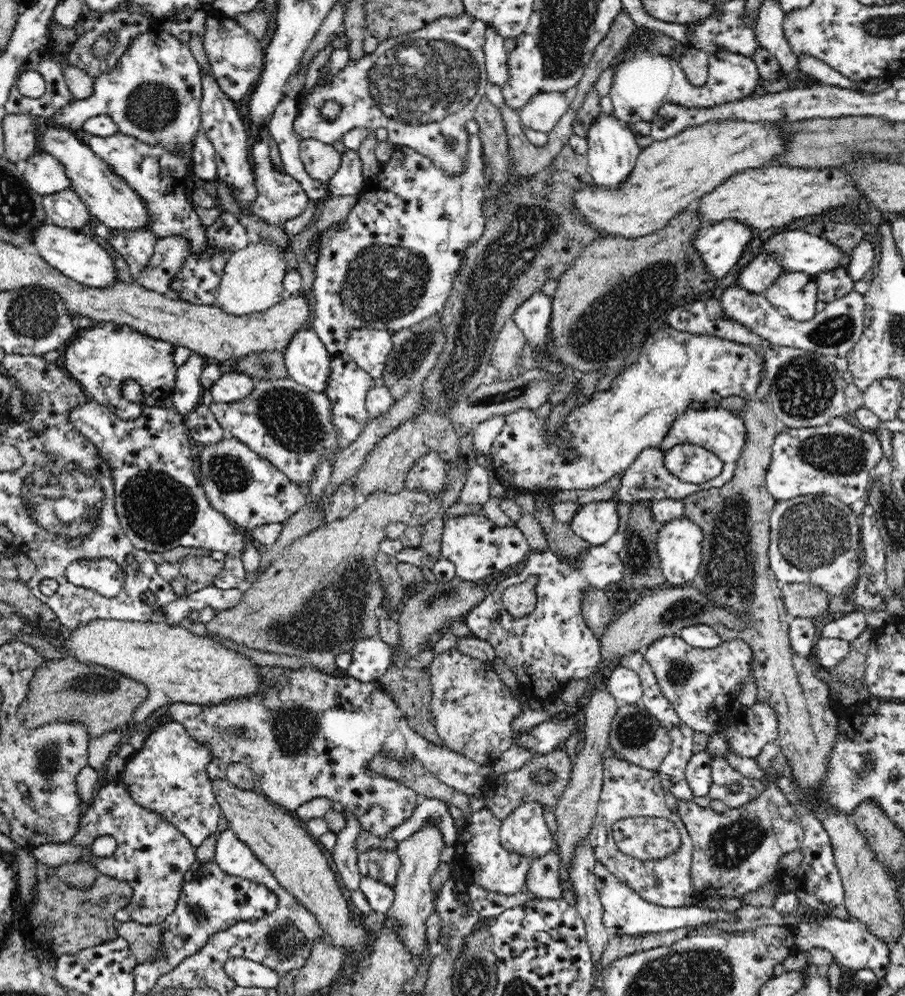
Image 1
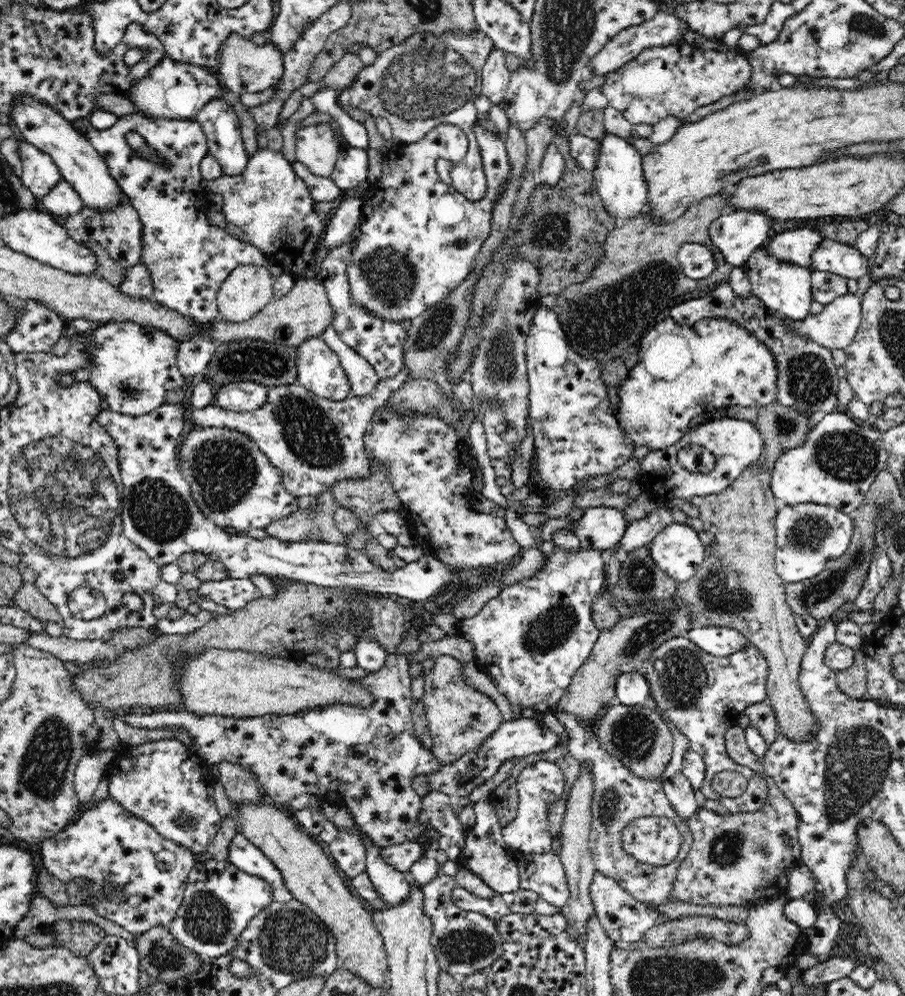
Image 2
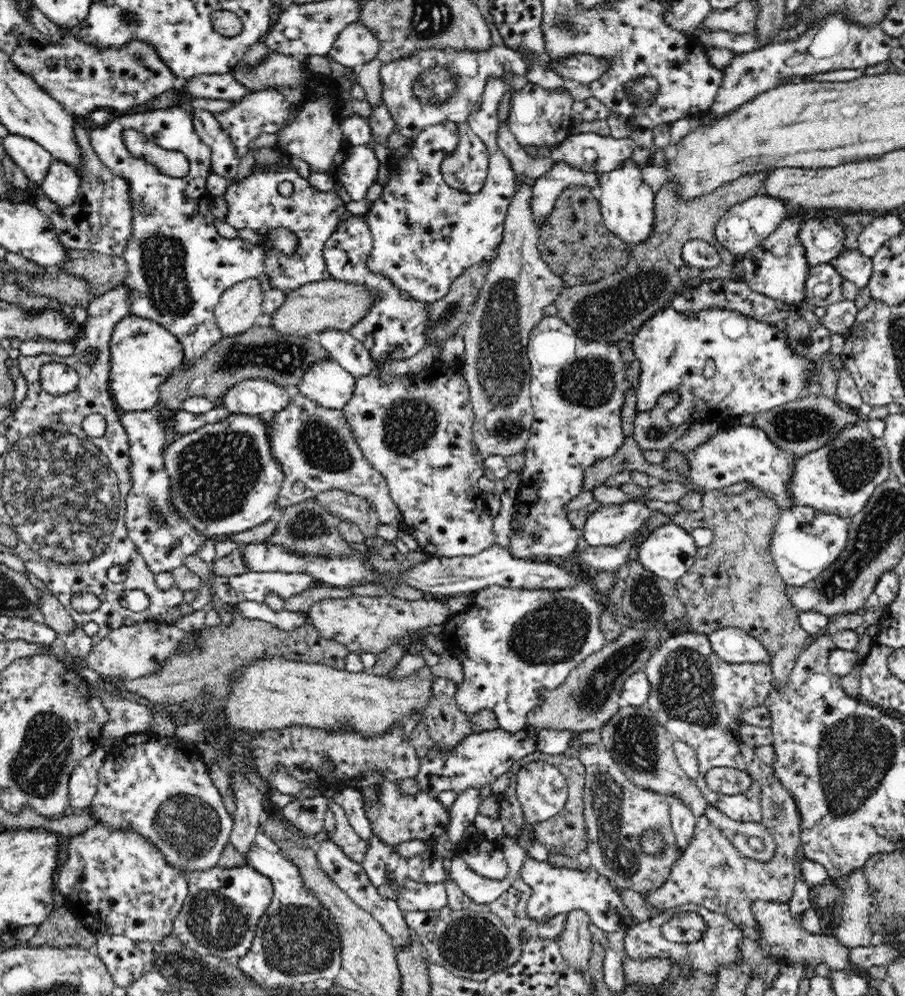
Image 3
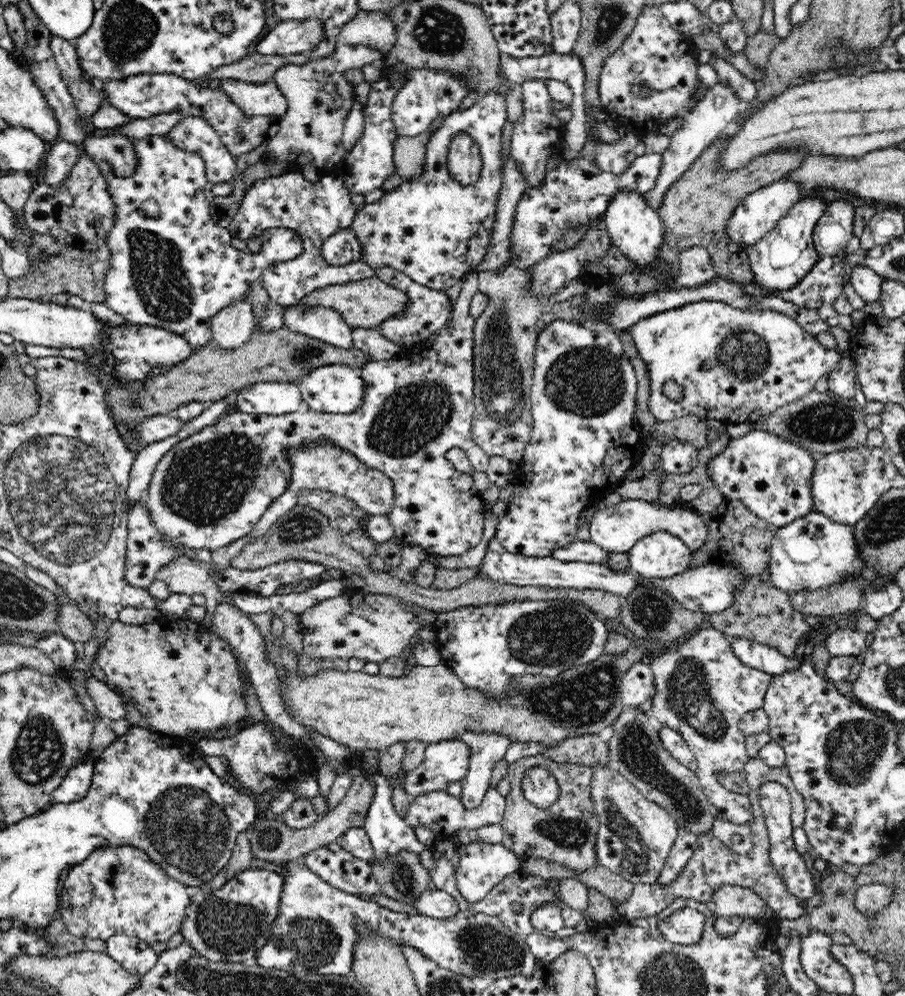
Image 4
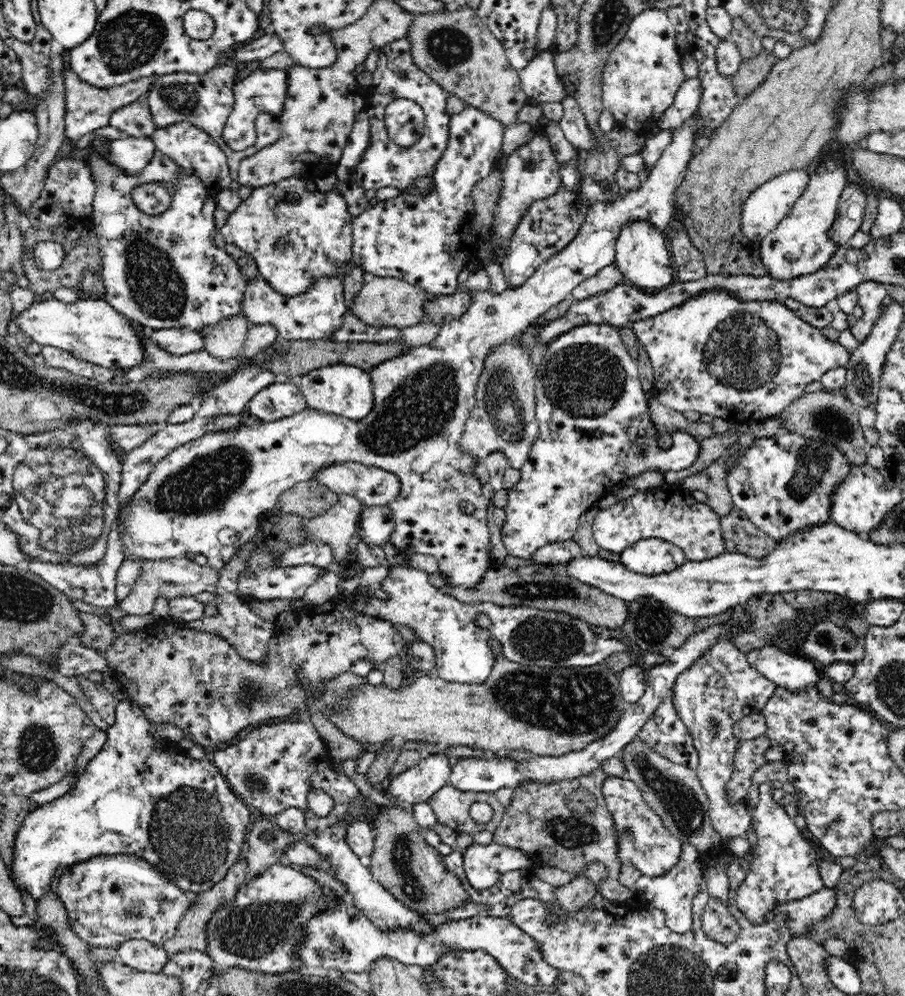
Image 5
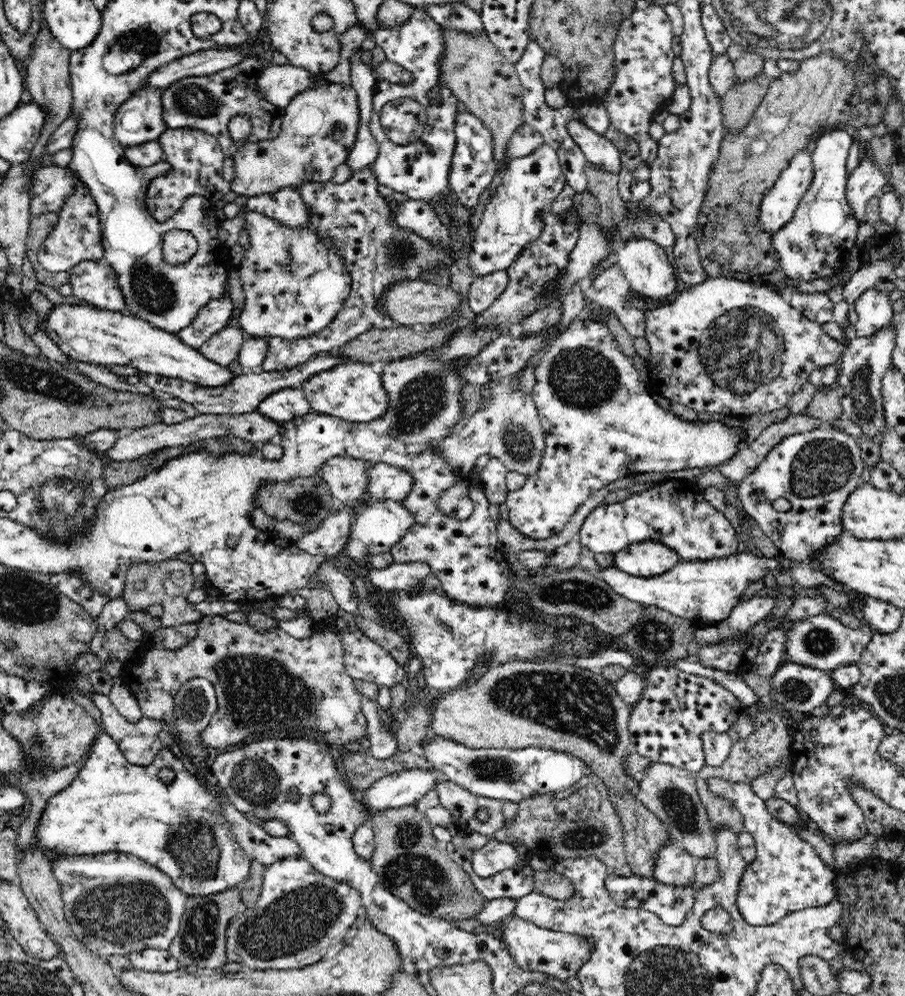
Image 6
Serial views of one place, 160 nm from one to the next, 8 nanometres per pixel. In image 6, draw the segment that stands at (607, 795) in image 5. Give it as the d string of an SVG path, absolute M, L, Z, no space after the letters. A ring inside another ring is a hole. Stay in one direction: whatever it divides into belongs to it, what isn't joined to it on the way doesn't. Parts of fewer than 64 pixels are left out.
M673 841L660 850L653 878L664 885L692 885L696 892L700 888L695 882L695 858Z

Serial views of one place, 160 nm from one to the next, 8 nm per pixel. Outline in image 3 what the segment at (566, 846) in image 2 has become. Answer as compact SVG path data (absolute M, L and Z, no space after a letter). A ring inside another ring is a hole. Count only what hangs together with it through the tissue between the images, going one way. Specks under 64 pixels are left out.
M582 909L567 912L564 930L556 939L566 963L578 973L588 976L588 960L592 952L592 933L588 929L591 918Z

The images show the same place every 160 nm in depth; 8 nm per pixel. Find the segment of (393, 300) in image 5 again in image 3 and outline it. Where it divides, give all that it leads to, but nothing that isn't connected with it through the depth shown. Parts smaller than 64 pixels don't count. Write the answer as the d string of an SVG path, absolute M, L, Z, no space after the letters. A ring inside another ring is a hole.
M321 280L302 285L288 293L284 302L271 314L271 325L274 330L290 336L306 338L312 332L322 330L344 330L358 324L361 318L373 308L373 302L380 297L378 290L365 286L365 283L342 282L341 280Z

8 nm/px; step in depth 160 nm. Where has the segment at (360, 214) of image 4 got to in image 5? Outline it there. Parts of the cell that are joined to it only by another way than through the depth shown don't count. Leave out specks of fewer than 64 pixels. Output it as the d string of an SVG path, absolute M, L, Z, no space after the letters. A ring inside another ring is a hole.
M472 106L466 107L460 114L452 115L449 120L450 140L445 154L442 154L434 169L434 187L424 190L424 195L401 192L395 198L375 200L370 210L353 220L353 262L364 266L370 277L402 278L433 296L448 296L458 291L458 274L464 268L471 267L470 262L476 261L481 239L476 239L472 233L475 218L472 189L494 170L494 162L502 151L503 133L506 128L490 114Z

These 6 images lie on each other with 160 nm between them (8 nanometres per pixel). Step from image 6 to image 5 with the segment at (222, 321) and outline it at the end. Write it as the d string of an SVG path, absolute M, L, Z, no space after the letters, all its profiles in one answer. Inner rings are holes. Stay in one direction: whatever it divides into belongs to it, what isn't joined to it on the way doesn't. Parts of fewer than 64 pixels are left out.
M153 329L149 339L161 350L176 355L191 354L205 349L204 330L188 329Z

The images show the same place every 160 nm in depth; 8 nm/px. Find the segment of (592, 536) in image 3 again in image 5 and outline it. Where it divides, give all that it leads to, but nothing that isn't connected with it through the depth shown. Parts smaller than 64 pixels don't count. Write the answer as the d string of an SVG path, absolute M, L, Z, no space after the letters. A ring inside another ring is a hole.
M666 482L663 485L662 500L656 500L650 491L639 491L606 509L599 509L592 522L592 533L598 547L620 555L636 541L659 538L678 546L687 561L704 561L726 552L718 514L705 502L698 502L690 490L686 489L684 496L684 489L680 485L666 485Z

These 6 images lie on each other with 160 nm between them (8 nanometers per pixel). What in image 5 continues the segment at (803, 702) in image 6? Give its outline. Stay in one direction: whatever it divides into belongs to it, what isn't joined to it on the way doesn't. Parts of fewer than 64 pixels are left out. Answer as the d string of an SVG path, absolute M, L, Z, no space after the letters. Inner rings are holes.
M774 645L749 650L747 661L762 676L774 682L777 687L790 692L802 692L808 686L816 686L822 671L809 659L796 654L785 653Z

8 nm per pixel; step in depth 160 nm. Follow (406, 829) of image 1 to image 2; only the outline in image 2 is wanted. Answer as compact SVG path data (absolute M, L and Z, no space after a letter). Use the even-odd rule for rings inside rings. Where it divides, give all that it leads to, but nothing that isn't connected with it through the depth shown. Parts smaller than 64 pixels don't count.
M431 791L421 797L421 820L428 828L434 828L440 835L439 848L450 860L456 861L465 847L465 827L456 818L447 794Z

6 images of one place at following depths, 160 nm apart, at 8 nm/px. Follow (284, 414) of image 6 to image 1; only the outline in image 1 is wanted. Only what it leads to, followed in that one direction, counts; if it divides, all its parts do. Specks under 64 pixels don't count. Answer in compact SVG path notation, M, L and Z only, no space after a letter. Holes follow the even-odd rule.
M224 371L223 375L210 386L210 394L214 402L233 403L244 400L254 390L255 380L234 371Z

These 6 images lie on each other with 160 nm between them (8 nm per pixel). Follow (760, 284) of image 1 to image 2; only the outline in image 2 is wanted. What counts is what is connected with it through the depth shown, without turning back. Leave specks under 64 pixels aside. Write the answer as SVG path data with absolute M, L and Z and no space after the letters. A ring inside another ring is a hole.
M800 226L777 233L770 241L770 254L798 266L808 267L813 250L824 240L821 232L812 227Z

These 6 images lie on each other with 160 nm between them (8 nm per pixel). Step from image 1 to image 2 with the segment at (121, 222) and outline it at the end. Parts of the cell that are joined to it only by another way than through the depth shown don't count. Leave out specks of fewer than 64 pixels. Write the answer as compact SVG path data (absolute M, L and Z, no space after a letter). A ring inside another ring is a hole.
M26 98L14 106L12 122L22 132L20 136L24 136L23 141L40 148L42 153L53 158L61 178L74 187L86 207L94 208L96 211L106 211L107 208L112 208L126 199L118 183L110 175L106 162L92 147L86 136L72 128L70 121L64 120L64 117L54 110L54 107L50 107L50 104Z

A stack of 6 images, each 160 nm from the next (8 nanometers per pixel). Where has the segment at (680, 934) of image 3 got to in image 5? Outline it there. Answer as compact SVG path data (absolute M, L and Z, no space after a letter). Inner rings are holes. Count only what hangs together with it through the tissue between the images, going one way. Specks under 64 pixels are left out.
M683 844L682 847L681 857L674 868L667 870L660 877L641 876L632 889L632 894L643 899L646 906L663 910L665 925L678 934L690 930L693 922L693 898L698 891L703 889L700 886L702 882L702 871L700 870L702 854L694 848L694 845Z

